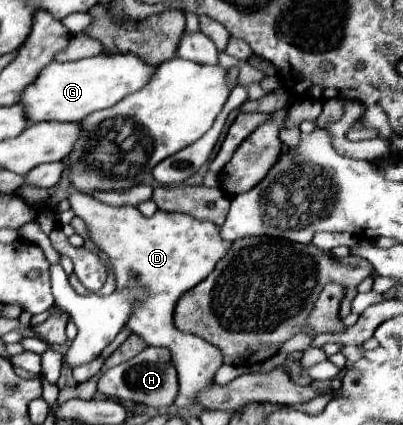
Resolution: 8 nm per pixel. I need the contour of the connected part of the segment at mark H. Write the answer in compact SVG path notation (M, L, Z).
M147 347L139 355L135 355L131 361L121 363L107 373L101 375L97 383L97 391L109 399L119 401L135 401L139 405L163 409L169 407L177 397L177 371L171 363L171 353L167 347Z

